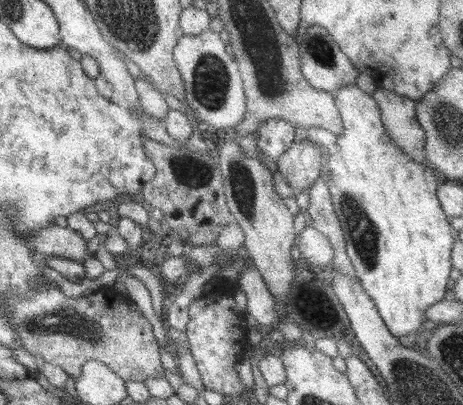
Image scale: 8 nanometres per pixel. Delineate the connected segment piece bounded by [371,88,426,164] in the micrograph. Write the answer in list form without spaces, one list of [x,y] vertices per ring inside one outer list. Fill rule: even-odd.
[[[377,88],[371,96],[381,110],[382,122],[395,145],[422,164],[426,160],[425,132],[416,120],[415,102],[384,88]]]

